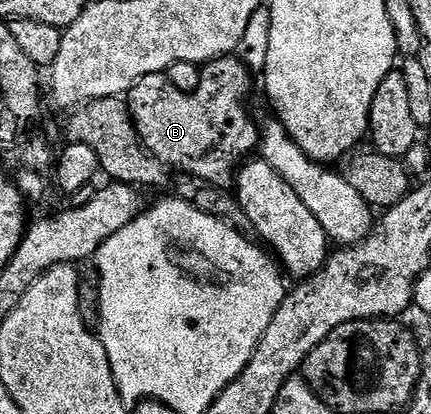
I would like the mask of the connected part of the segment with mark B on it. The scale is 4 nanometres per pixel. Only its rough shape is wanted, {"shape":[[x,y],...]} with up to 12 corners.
{"shape":[[238,56],[125,100],[148,153],[230,190],[259,148]]}

